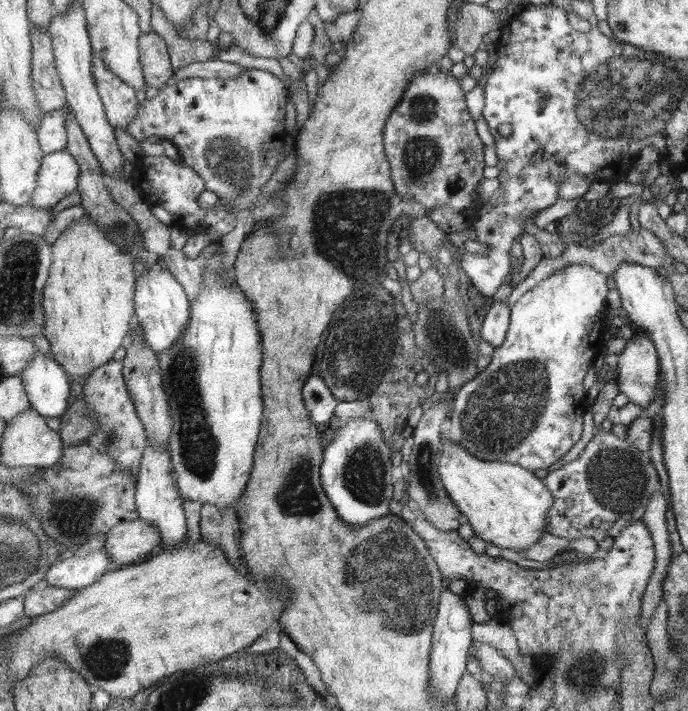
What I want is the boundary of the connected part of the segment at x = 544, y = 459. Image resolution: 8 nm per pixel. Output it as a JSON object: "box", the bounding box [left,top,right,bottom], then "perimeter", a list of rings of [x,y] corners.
{"box":[450,264,606,470],"perimeter":[[[574,264],[554,272],[528,290],[510,309],[505,340],[495,350],[490,364],[456,390],[450,416],[450,440],[480,460],[511,462],[522,468],[544,470],[558,462],[582,436],[582,416],[588,410],[582,386],[594,356],[606,342],[606,276],[588,265]]]}

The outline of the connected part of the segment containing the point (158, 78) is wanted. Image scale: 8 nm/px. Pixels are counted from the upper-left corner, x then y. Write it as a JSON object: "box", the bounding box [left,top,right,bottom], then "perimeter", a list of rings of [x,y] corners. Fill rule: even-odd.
{"box":[138,30,174,89],"perimeter":[[[153,30],[148,34],[142,33],[138,44],[145,84],[160,89],[173,81],[174,68],[164,38]]]}

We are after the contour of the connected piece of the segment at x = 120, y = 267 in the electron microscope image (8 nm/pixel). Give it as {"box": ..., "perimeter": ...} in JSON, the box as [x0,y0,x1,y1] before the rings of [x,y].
{"box":[42,216,134,380],"perimeter":[[[84,216],[66,228],[52,246],[54,263],[48,283],[44,289],[44,315],[42,334],[50,342],[49,355],[62,364],[69,380],[86,377],[106,362],[112,360],[114,352],[120,348],[124,336],[130,332],[130,320],[134,320],[134,266],[132,258],[124,256],[124,249],[118,249],[110,237],[92,221]]]}

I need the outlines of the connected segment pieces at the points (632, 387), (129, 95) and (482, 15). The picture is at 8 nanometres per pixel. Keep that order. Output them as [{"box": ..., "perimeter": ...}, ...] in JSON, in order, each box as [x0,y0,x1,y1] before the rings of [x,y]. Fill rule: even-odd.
[{"box":[615,330,661,408],"perimeter":[[[635,330],[621,354],[615,380],[622,394],[642,408],[654,398],[661,376],[660,358],[650,336]]]},{"box":[92,53,137,130],"perimeter":[[[93,53],[92,60],[93,77],[95,78],[98,92],[104,103],[107,119],[113,127],[127,130],[127,126],[129,126],[131,120],[137,118],[137,91],[134,87],[114,74],[97,54]]]},{"box":[452,2,502,56],"perimeter":[[[467,2],[458,8],[456,14],[458,19],[452,26],[454,46],[460,48],[465,56],[473,55],[478,50],[490,30],[502,27],[502,24],[496,21],[498,13],[490,12],[485,5]]]}]

